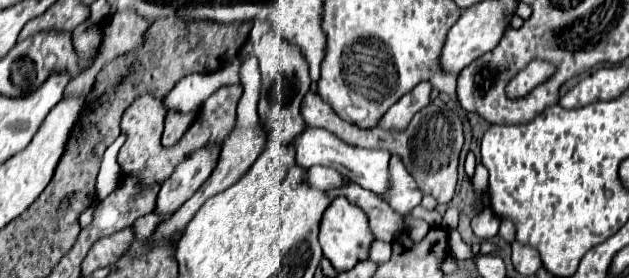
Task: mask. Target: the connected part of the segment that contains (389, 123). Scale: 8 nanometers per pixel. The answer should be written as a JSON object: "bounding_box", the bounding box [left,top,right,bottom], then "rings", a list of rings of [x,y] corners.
{"bounding_box":[379,82,429,130],"rings":[[[419,82],[411,92],[407,92],[399,102],[395,102],[379,120],[383,130],[405,130],[411,118],[429,104],[429,82]]]}

